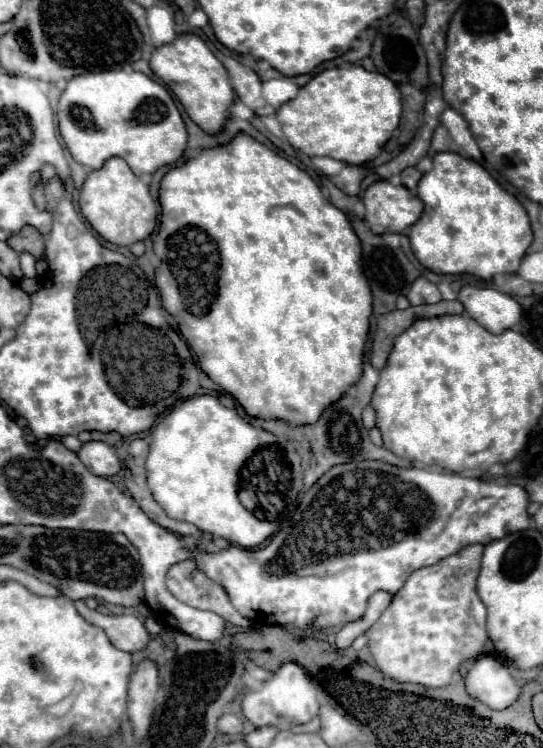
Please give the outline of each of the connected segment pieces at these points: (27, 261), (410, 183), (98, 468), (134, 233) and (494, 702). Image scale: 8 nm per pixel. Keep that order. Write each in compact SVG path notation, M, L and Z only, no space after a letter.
M22 254L20 264L22 264L22 272L24 272L24 276L28 276L28 278L34 278L34 276L36 276L36 258L34 258L34 256L30 256L30 254Z
M406 168L406 170L400 174L402 184L404 184L410 192L416 192L416 184L418 184L420 176L422 176L422 174L420 174L416 168Z
M88 442L88 444L84 444L80 448L78 456L80 456L80 460L84 460L84 466L96 476L110 478L110 476L118 474L120 468L122 468L118 456L114 454L114 448L104 444L104 442Z
M108 158L102 168L92 170L82 188L78 198L80 212L92 224L92 228L108 242L118 246L130 246L134 242L146 240L154 226L156 226L156 202L150 196L148 186L128 168L128 164L120 158Z
M482 656L466 674L468 696L480 700L490 710L504 710L520 696L520 686L510 674L510 668L500 656Z

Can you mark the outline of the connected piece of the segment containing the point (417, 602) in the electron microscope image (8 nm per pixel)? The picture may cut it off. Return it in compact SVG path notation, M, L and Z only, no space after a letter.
M466 546L462 552L440 560L434 566L416 570L406 584L394 594L392 604L384 610L378 622L370 628L370 654L380 672L396 682L420 684L426 688L442 688L452 682L452 674L460 668L462 660L480 658L486 634L486 608L476 592L476 576L480 572L480 556L484 546Z

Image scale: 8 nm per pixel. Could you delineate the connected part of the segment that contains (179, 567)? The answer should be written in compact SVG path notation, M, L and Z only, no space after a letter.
M192 560L172 566L166 576L166 584L168 584L168 590L188 606L194 606L200 610L212 610L220 614L224 620L232 622L234 626L242 626L246 630L252 626L250 620L246 620L236 612L236 608L232 608L224 588L220 588L218 584L212 584L212 580L208 580L196 568L196 564L192 564Z

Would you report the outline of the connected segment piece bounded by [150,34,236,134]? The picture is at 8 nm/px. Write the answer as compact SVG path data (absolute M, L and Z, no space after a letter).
M178 34L172 42L152 50L150 56L152 72L176 94L188 116L208 134L218 132L230 116L228 106L236 100L234 90L228 82L224 64L210 52L206 42L196 34Z

